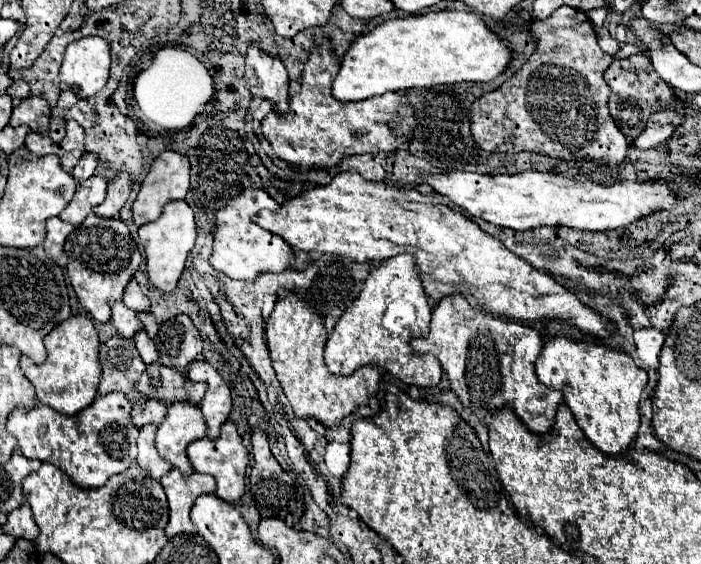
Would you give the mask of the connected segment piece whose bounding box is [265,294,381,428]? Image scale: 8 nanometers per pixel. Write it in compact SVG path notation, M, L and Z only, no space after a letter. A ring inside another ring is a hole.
M287 294L275 304L271 318L265 324L265 332L273 368L297 418L315 418L325 428L337 428L345 416L357 412L359 406L367 406L369 398L377 394L381 378L377 366L363 366L349 378L333 376L327 370L324 362L328 338L325 324L295 294Z

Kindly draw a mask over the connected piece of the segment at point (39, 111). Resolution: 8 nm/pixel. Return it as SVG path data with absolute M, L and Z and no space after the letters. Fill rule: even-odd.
M29 96L25 100L21 100L11 114L11 126L19 126L19 124L27 124L31 128L31 132L43 134L49 126L49 116L51 116L51 108L43 98L35 98Z

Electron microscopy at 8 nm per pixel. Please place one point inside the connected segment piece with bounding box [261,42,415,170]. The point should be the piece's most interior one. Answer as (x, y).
(317, 132)

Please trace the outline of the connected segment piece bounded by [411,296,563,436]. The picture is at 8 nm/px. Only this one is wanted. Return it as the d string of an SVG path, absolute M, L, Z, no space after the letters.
M447 296L433 308L429 336L411 340L411 348L415 354L431 354L441 362L451 390L461 400L463 408L467 412L473 412L479 420L489 420L493 414L497 414L497 410L509 408L527 426L529 432L541 436L551 430L557 408L563 402L563 394L557 390L549 390L535 376L535 360L543 348L543 340L531 326L493 318L481 310L471 308L463 296Z

